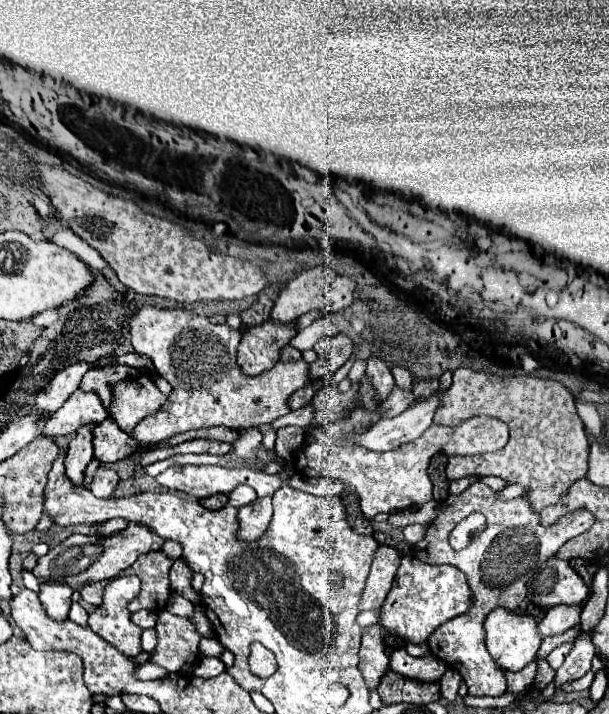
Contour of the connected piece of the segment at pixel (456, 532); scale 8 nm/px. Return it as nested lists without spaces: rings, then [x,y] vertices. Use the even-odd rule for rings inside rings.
[[[472,513],[466,519],[462,519],[450,533],[450,545],[452,549],[460,551],[464,547],[468,547],[468,543],[472,541],[472,535],[478,531],[478,527],[486,527],[484,515],[480,513]]]

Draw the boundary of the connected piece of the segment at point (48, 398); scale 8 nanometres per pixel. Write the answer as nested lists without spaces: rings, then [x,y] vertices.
[[[76,363],[70,365],[66,369],[62,369],[60,373],[54,375],[54,379],[38,393],[36,397],[36,413],[38,415],[52,415],[54,411],[58,411],[66,399],[78,389],[82,375],[90,369],[88,363]]]

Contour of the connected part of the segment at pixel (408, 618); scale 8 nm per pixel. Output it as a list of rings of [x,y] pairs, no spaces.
[[[412,555],[402,557],[392,589],[380,609],[380,625],[386,633],[400,637],[406,643],[422,645],[430,633],[448,619],[470,609],[470,589],[466,577],[452,565],[426,565]]]

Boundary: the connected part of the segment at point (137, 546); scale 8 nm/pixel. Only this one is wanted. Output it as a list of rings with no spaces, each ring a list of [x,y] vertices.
[[[130,523],[126,531],[110,537],[98,537],[98,535],[70,535],[66,541],[50,549],[44,557],[38,559],[38,565],[32,569],[32,573],[40,581],[50,583],[64,583],[76,591],[80,591],[84,585],[98,583],[104,579],[118,577],[124,569],[134,565],[134,561],[148,551],[162,549],[162,537],[156,537],[152,531],[146,531],[146,527],[136,527]]]

